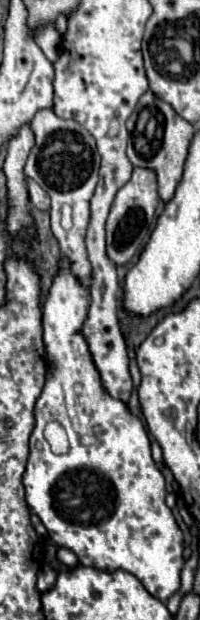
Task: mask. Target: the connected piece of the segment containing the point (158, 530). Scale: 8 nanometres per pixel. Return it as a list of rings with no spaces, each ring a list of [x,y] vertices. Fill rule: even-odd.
[[[62,258],[60,272],[54,278],[42,314],[44,346],[52,370],[46,374],[44,390],[34,408],[36,426],[30,436],[28,464],[22,476],[26,502],[46,526],[50,540],[56,546],[70,548],[82,566],[92,566],[98,570],[128,570],[154,598],[166,602],[180,588],[180,570],[184,566],[184,534],[178,528],[172,510],[164,502],[166,482],[152,460],[150,440],[144,424],[128,410],[124,402],[114,400],[104,390],[100,374],[96,366],[92,366],[88,346],[84,338],[80,338],[80,326],[88,314],[88,302],[90,292],[70,272],[68,260]],[[48,422],[58,422],[66,430],[70,442],[68,454],[58,456],[50,450],[50,444],[44,438],[44,428]]]

